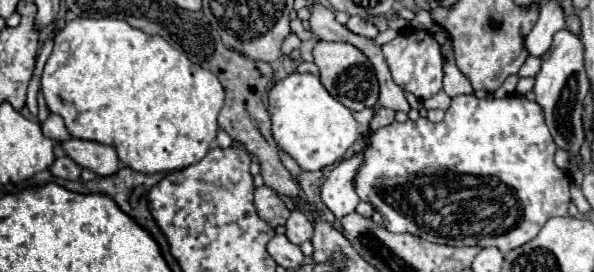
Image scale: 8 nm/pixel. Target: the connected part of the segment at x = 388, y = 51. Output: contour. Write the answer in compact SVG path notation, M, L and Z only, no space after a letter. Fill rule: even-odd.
M404 30L400 32L392 42L382 46L384 58L388 62L388 68L392 72L392 80L404 90L410 92L422 100L438 94L442 90L442 66L444 66L444 58L440 52L440 44L436 42L436 38L432 38L432 34L428 32L412 32L412 30Z

